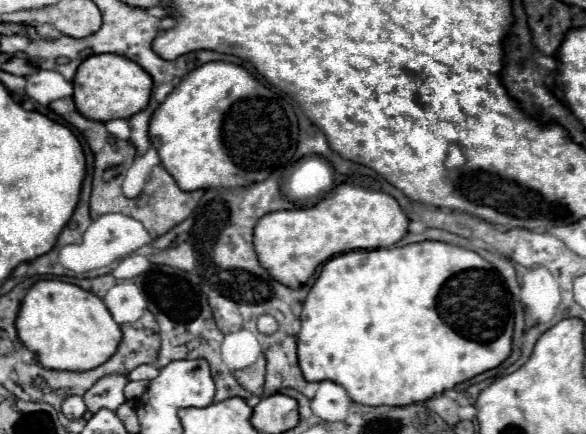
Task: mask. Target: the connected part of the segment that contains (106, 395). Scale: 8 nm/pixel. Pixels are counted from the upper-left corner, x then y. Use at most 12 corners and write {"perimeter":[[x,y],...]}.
{"perimeter":[[102,376],[82,396],[90,412],[116,412],[128,376]]}

